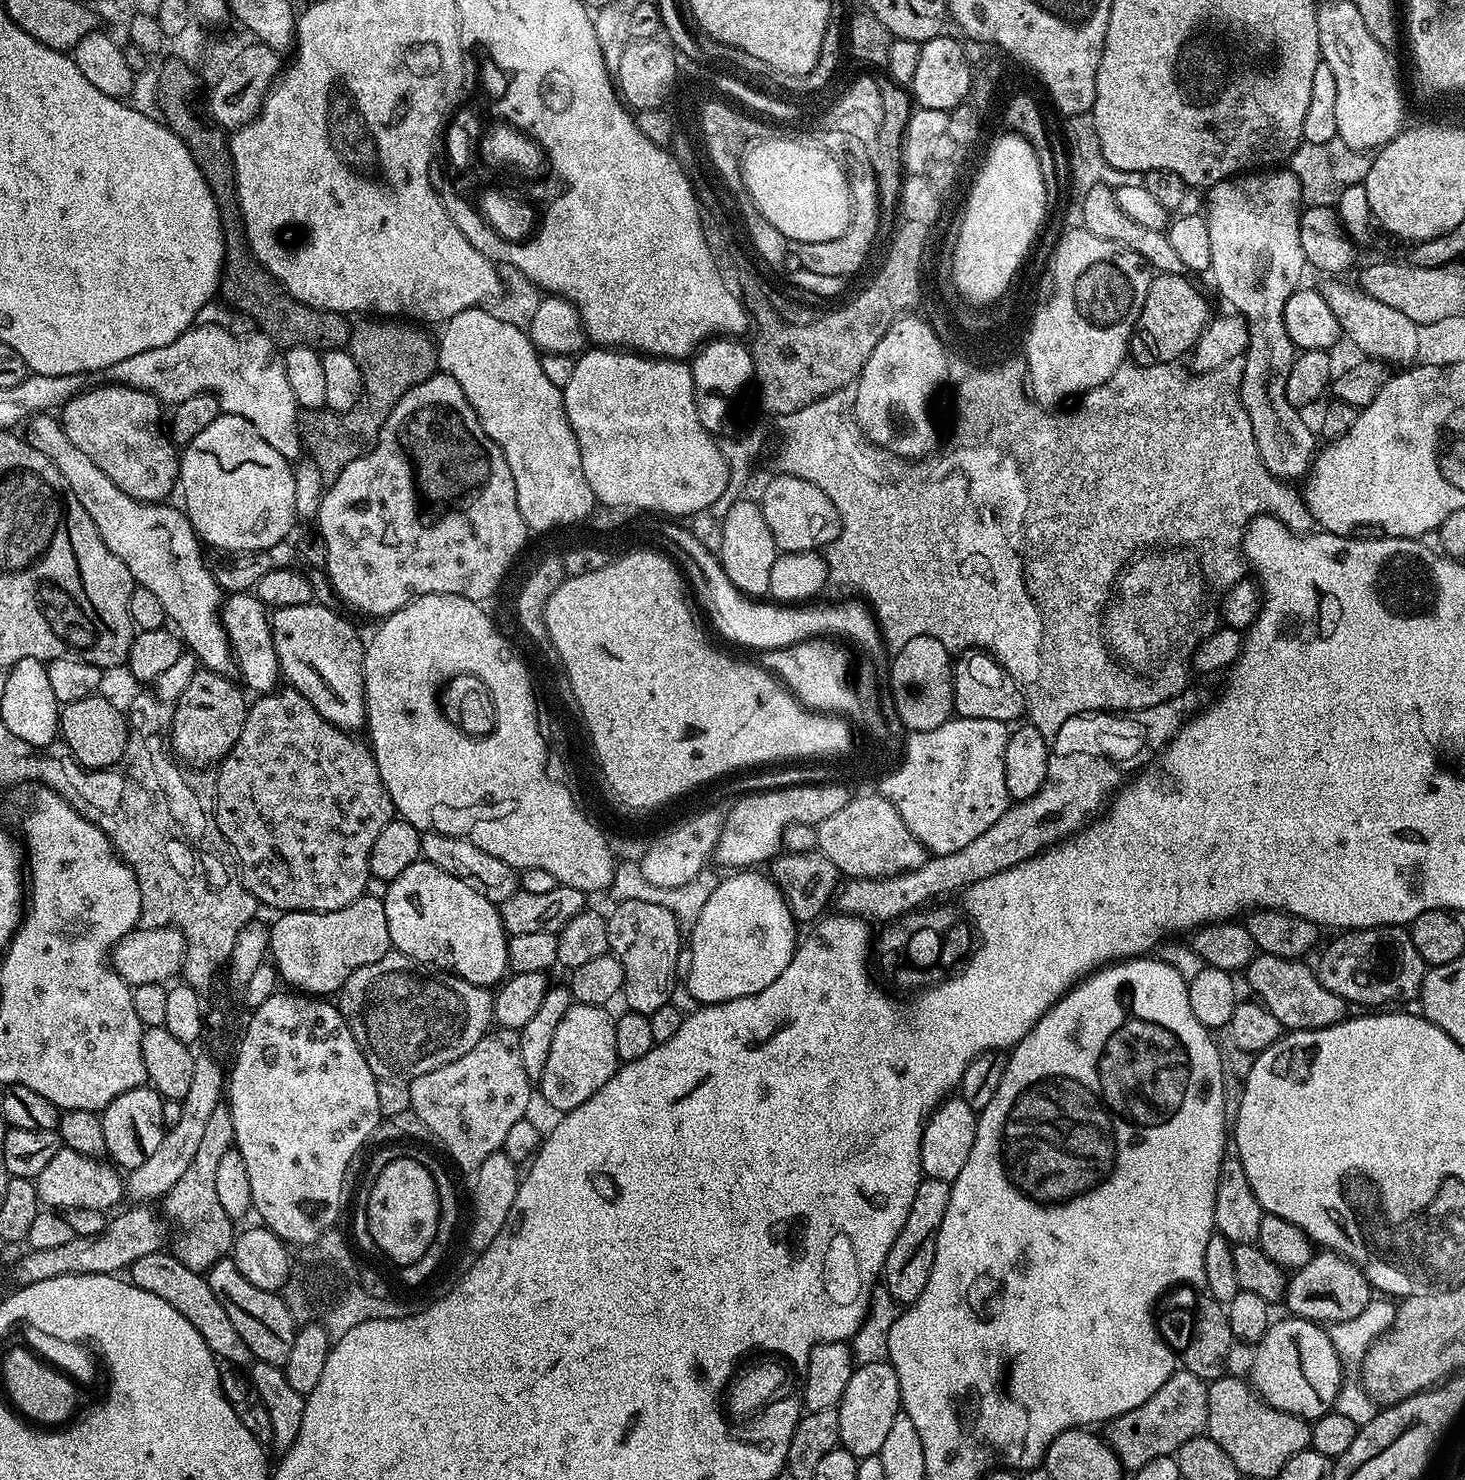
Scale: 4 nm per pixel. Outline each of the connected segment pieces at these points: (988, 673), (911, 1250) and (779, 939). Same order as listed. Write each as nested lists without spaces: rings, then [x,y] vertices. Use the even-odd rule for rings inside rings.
[[[972,650],[954,664],[952,673],[953,709],[957,717],[1019,721],[1025,715],[1024,693],[1000,661],[983,650]]]
[[[921,1179],[918,1194],[914,1194],[914,1202],[910,1202],[910,1214],[906,1214],[906,1226],[902,1226],[898,1238],[894,1238],[894,1246],[890,1246],[890,1254],[886,1254],[882,1282],[901,1306],[914,1303],[918,1294],[926,1290],[930,1266],[934,1266],[938,1230],[942,1218],[946,1218],[946,1206],[950,1206],[951,1189],[949,1181]]]
[[[736,870],[728,874],[728,877],[725,875],[714,890],[714,894],[710,894],[706,906],[702,906],[702,914],[698,914],[698,922],[693,924],[690,929],[692,957],[688,960],[686,987],[690,990],[692,997],[696,999],[697,1005],[721,1004],[722,1002],[730,1002],[734,998],[746,998],[750,994],[758,994],[758,990],[766,990],[766,986],[770,986],[770,982],[774,982],[774,978],[778,978],[778,974],[782,974],[782,970],[786,970],[790,958],[796,953],[798,947],[796,928],[798,929],[798,922],[792,917],[792,912],[788,909],[788,903],[784,901],[784,895],[781,894],[776,883],[772,881],[771,875],[764,873],[763,876],[760,870]]]

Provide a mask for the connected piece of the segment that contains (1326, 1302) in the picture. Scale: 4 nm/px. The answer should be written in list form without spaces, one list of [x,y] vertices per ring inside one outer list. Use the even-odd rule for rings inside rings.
[[[1331,1250],[1317,1251],[1306,1262],[1306,1266],[1295,1269],[1288,1276],[1288,1290],[1283,1303],[1288,1304],[1287,1311],[1303,1320],[1315,1320],[1324,1326],[1346,1322],[1358,1318],[1362,1310],[1374,1299],[1374,1289],[1369,1277],[1360,1273],[1358,1266],[1348,1261],[1347,1255]]]

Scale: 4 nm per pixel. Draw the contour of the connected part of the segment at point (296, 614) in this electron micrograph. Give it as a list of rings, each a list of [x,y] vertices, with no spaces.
[[[313,602],[306,606],[286,606],[285,608],[278,608],[271,613],[272,641],[274,642],[274,654],[278,658],[280,675],[291,687],[297,688],[298,691],[312,703],[314,710],[318,710],[318,714],[322,714],[322,718],[326,718],[326,722],[330,722],[334,726],[345,730],[363,729],[368,719],[368,711],[366,710],[366,702],[364,701],[364,650],[366,644],[363,639],[360,641],[360,636],[356,633],[355,626],[352,625],[346,617],[339,616],[334,609],[328,607],[332,606],[324,602]]]

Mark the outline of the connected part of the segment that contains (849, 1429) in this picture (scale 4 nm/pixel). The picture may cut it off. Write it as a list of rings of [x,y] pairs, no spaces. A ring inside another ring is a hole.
[[[880,1360],[853,1367],[852,1377],[846,1382],[846,1390],[838,1405],[840,1444],[858,1458],[879,1454],[882,1442],[900,1411],[900,1383],[891,1363]]]

